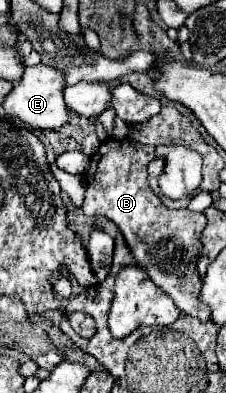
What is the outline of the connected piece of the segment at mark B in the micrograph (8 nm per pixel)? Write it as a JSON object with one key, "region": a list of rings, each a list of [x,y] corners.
{"region":[[[107,140],[91,156],[91,166],[85,176],[85,216],[105,216],[117,224],[125,242],[149,278],[189,316],[209,320],[209,308],[199,302],[201,278],[197,274],[201,232],[207,226],[205,214],[177,212],[161,204],[147,184],[147,164],[157,158],[157,148],[143,146],[131,140]]]}

